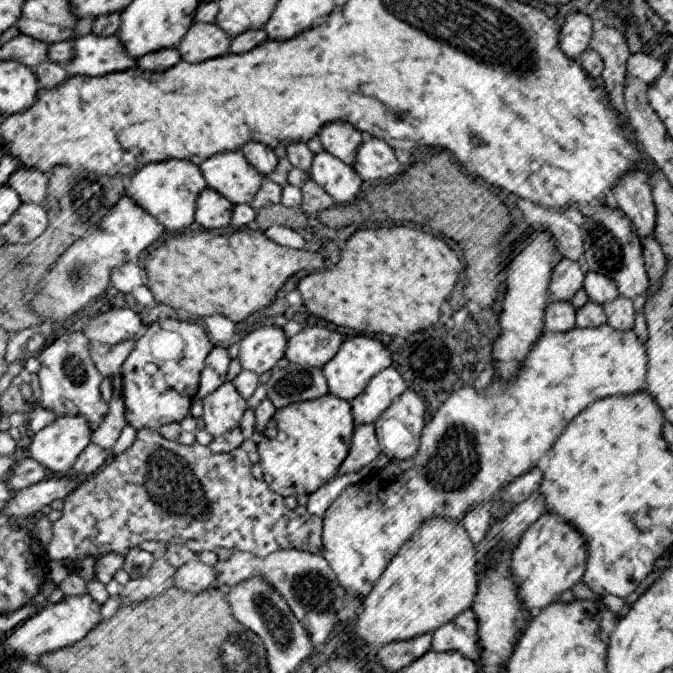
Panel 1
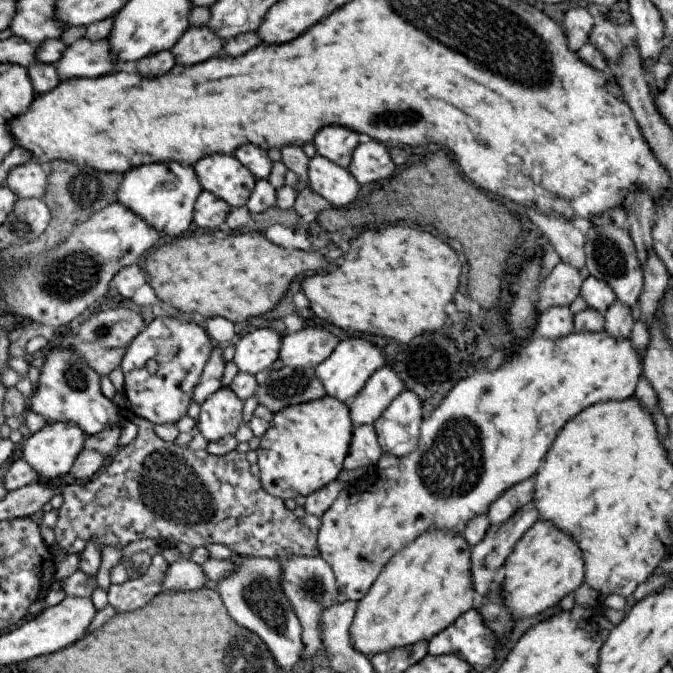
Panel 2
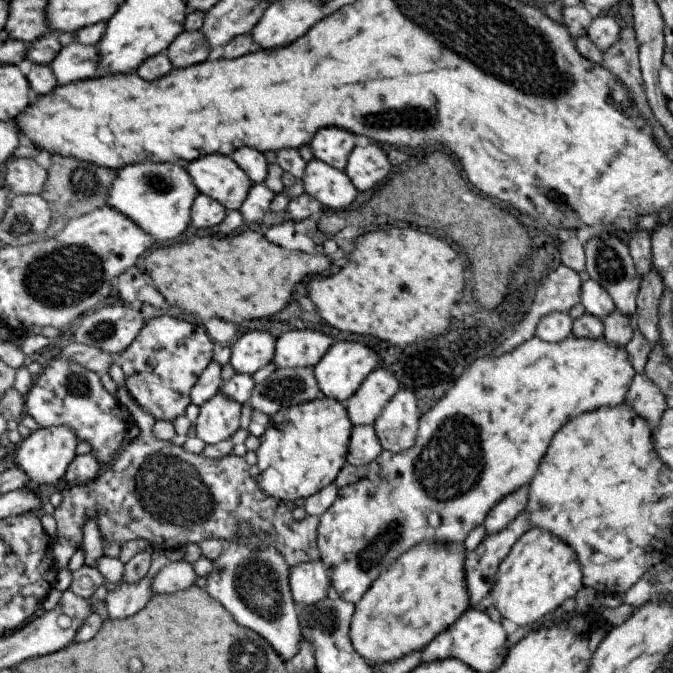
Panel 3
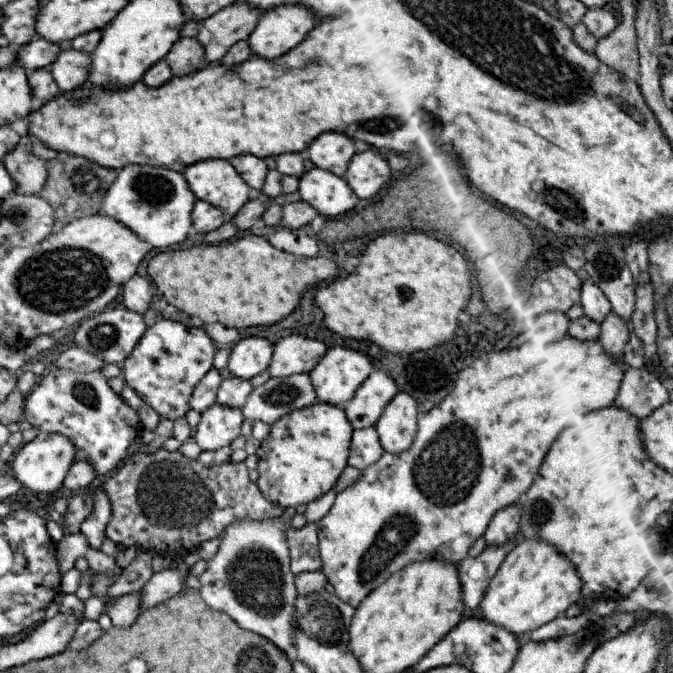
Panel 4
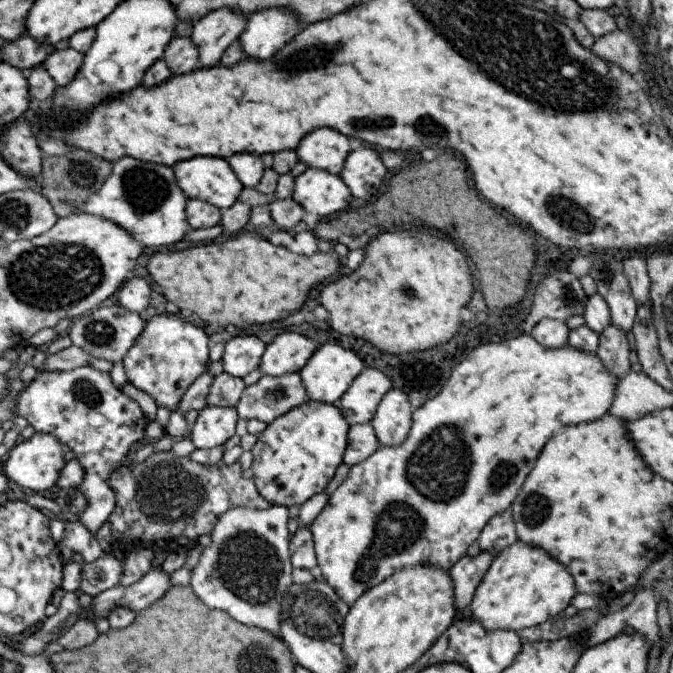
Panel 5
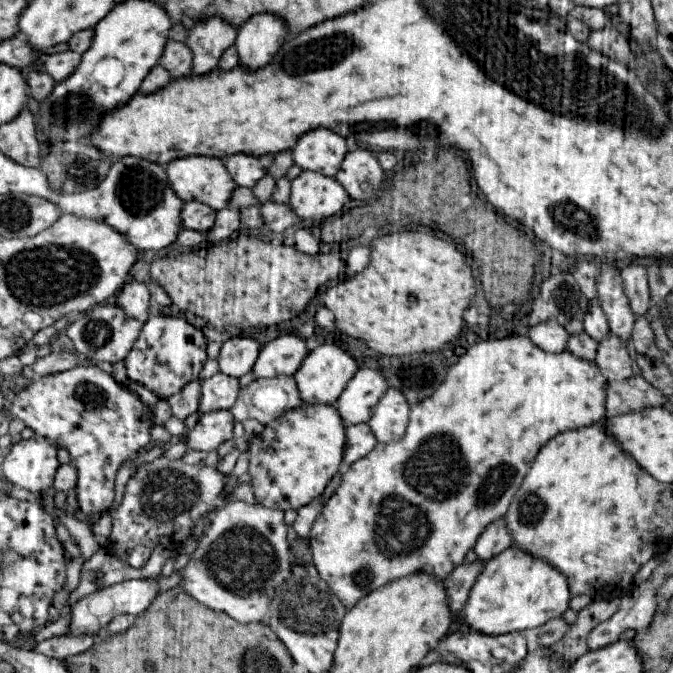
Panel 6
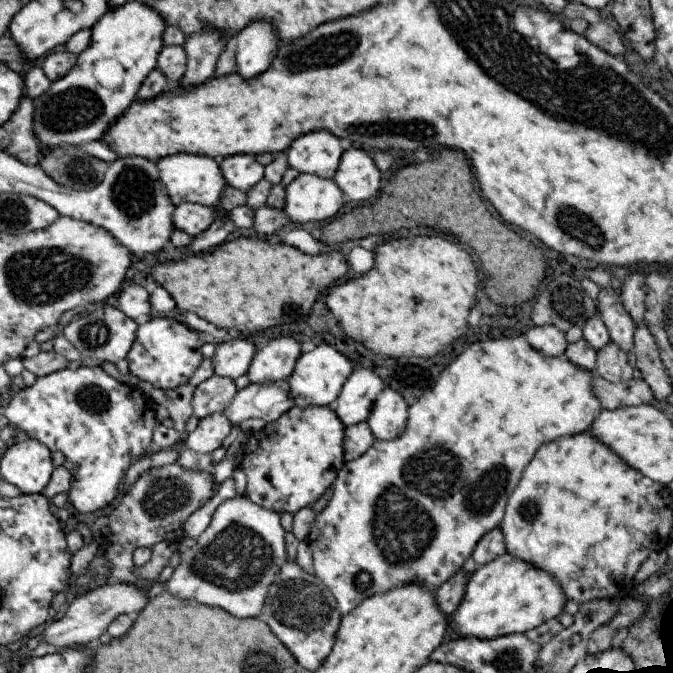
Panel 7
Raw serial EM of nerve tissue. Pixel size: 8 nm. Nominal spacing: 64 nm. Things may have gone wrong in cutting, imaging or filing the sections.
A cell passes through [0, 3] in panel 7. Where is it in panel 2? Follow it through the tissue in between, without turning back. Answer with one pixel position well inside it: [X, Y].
[36, 20]

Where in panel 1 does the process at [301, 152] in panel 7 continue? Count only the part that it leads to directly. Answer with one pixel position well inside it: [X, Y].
[341, 140]

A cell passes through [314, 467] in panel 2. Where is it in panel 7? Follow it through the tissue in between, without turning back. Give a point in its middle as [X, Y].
[288, 465]

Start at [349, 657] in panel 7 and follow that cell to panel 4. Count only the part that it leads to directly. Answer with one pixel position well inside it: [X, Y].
[396, 626]

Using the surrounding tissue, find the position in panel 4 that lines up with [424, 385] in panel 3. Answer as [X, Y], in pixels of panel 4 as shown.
[426, 389]

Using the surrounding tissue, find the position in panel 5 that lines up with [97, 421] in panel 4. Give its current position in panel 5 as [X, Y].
[95, 417]

